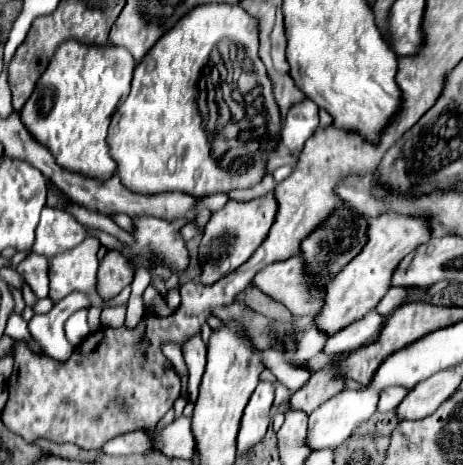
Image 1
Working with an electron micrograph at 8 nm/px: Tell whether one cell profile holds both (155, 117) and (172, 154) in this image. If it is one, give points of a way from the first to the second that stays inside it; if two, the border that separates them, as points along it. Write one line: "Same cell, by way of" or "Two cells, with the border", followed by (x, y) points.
Same cell, by way of (168, 141)

